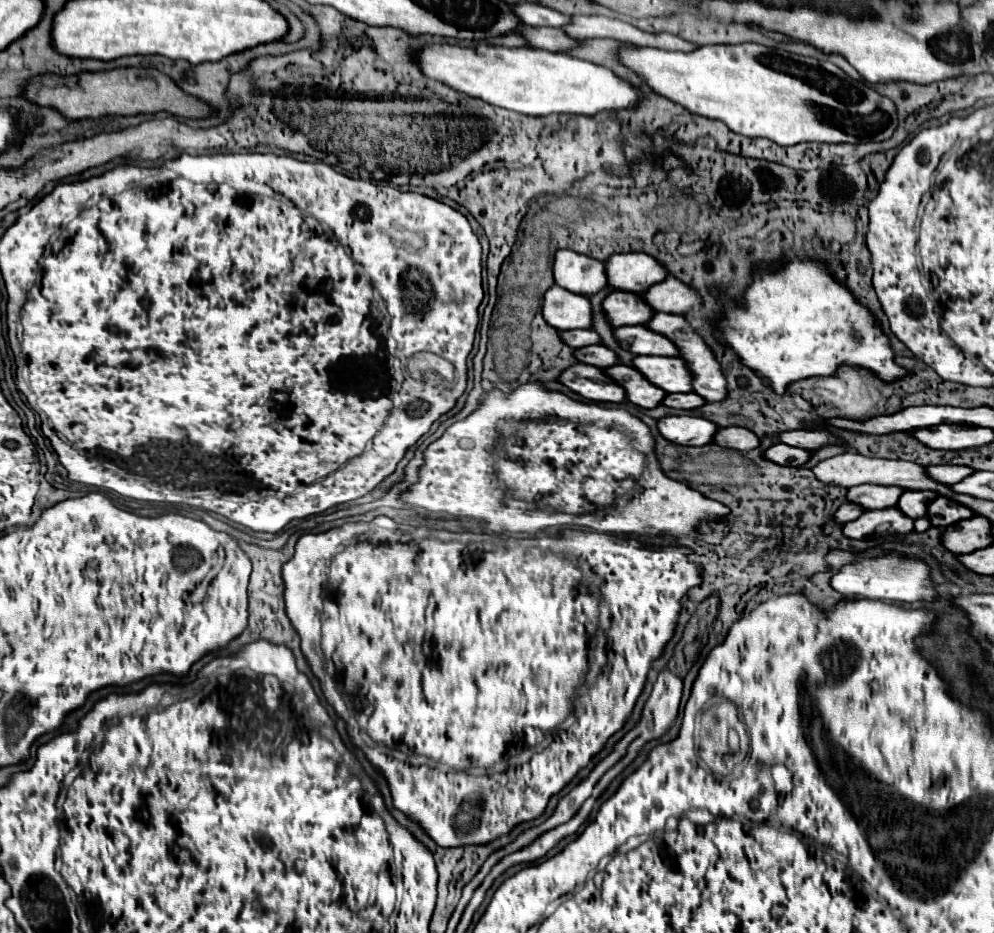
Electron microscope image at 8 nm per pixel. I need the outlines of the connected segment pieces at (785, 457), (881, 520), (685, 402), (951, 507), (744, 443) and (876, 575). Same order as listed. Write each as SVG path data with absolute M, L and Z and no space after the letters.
M776 443L772 445L770 449L766 449L762 453L764 459L776 463L776 465L790 465L790 467L800 467L808 461L810 457L810 451L804 451L804 449L796 449L796 447L790 447L790 445L784 445L784 443Z
M898 507L880 509L880 511L864 511L862 517L850 521L842 527L842 533L852 539L864 537L884 537L884 535L908 535L914 529L914 521L906 517Z
M670 393L662 399L662 405L674 407L674 409L696 409L696 407L702 407L704 403L706 401L696 393Z
M936 497L930 505L928 505L928 519L932 523L932 527L948 527L954 525L958 521L964 521L968 517L972 517L974 513L946 497Z
M724 427L724 429L718 429L714 433L712 443L720 445L720 447L736 449L736 451L750 451L750 449L760 445L758 437L752 431L742 429L742 427Z
M896 553L884 555L880 559L864 559L856 565L846 565L832 577L832 587L838 593L844 593L848 597L860 597L860 599L878 599L878 601L902 601L902 603L914 603L920 599L932 599L934 589L930 581L930 571L922 561L916 559L904 559Z

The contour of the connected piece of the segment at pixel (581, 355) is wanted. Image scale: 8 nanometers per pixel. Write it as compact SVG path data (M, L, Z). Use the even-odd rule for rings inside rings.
M590 345L590 347L582 347L582 349L576 349L574 357L580 361L580 363L586 363L586 365L594 365L594 367L600 367L600 369L606 369L610 365L616 365L616 355L614 351L606 349L604 345Z

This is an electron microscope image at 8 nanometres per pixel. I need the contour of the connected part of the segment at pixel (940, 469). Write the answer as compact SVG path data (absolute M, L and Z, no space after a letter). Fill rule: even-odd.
M930 465L930 467L926 467L926 473L932 481L950 487L974 471L970 467L958 467L958 465Z

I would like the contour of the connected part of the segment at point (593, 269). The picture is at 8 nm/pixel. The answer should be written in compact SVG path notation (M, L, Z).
M560 249L554 257L554 283L576 295L598 293L606 287L604 263L570 249Z

